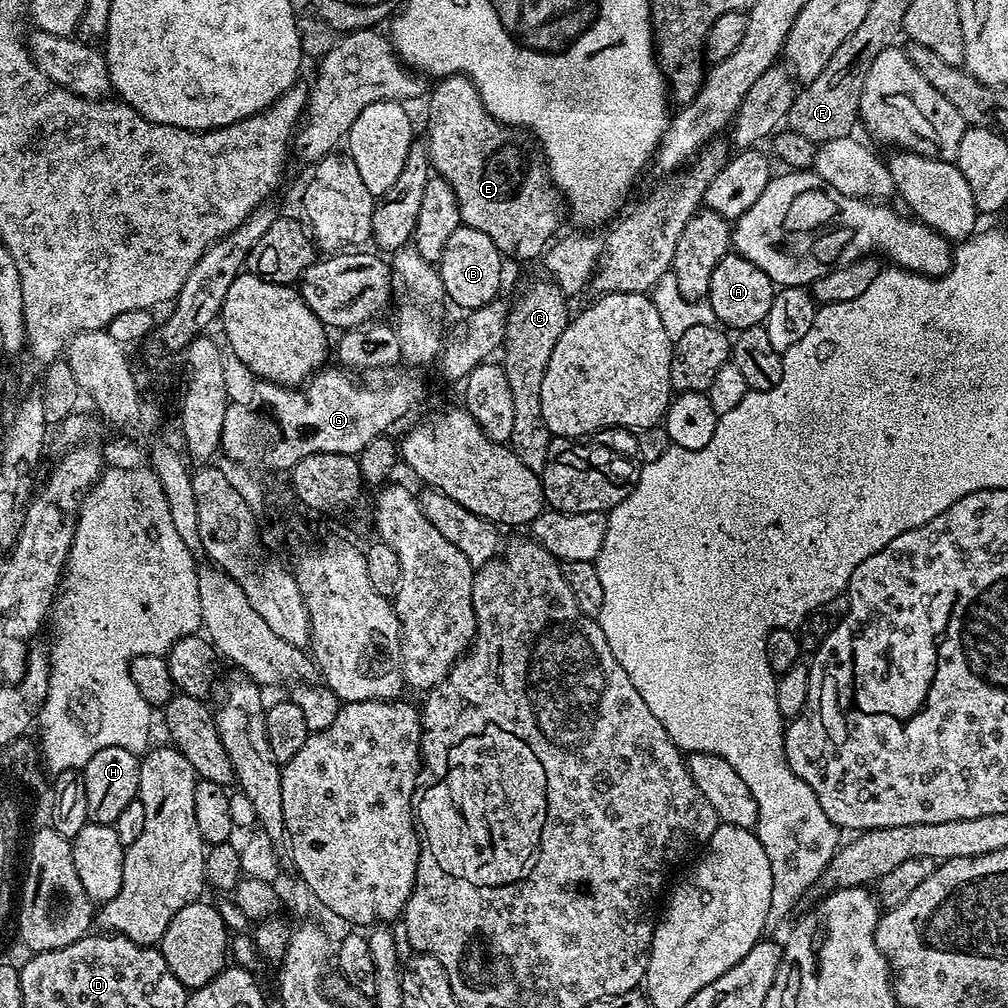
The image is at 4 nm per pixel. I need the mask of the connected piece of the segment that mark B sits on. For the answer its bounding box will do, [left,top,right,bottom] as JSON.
[438,227,502,310]

